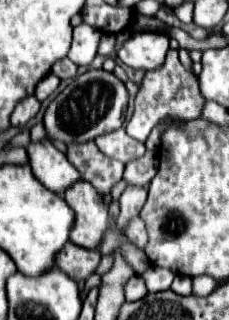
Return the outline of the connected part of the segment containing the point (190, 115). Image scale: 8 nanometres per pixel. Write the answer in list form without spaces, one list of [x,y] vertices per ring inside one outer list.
[[[170,50],[164,64],[156,70],[148,70],[142,78],[142,84],[138,88],[138,94],[134,98],[134,114],[130,118],[130,122],[126,124],[126,134],[132,136],[134,140],[146,142],[148,134],[152,132],[152,128],[166,118],[178,118],[182,122],[194,120],[202,106],[204,106],[204,98],[198,90],[198,80],[196,76],[192,76],[188,70],[184,70],[184,66],[178,60],[178,52]]]

